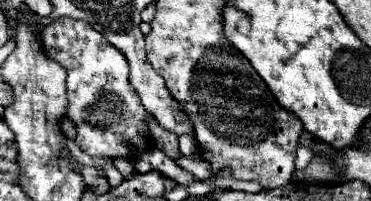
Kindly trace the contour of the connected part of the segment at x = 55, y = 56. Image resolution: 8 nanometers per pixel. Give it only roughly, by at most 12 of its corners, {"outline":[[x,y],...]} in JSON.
{"outline":[[54,19],[44,57],[68,77],[76,143],[140,155],[150,119],[128,61],[88,21]]}

